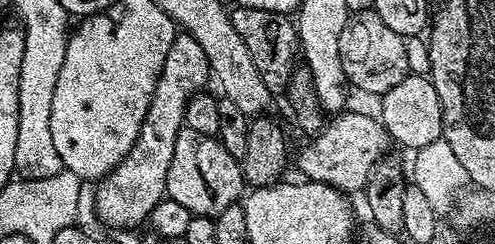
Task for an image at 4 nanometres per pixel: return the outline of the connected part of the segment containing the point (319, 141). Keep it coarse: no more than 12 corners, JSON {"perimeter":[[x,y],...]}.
{"perimeter":[[338,113],[298,152],[298,175],[364,191],[391,146],[380,117]]}

